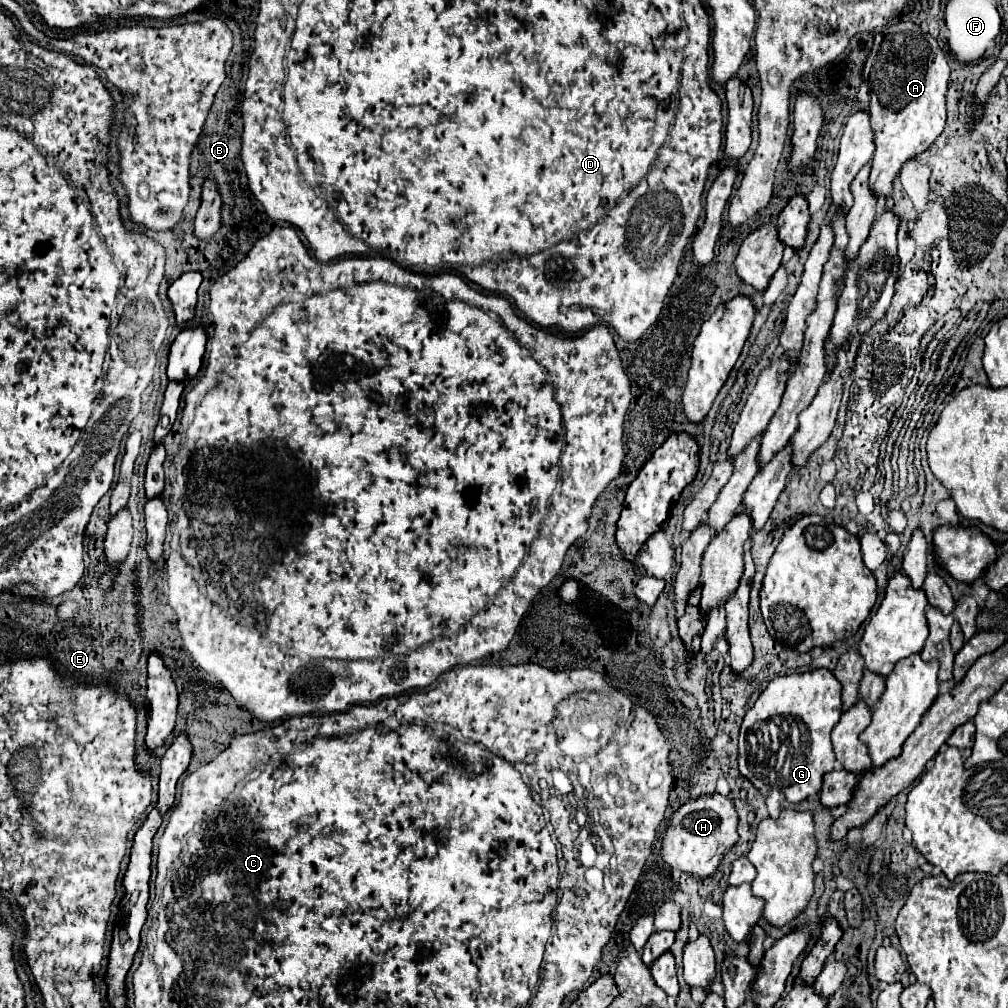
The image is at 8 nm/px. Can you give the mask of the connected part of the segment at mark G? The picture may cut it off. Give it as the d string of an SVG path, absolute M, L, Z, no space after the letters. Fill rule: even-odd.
M818 668L806 674L790 674L774 678L768 684L768 688L760 694L756 704L744 716L738 748L740 774L762 792L770 790L784 792L788 802L802 802L808 796L818 794L822 790L824 774L834 770L836 754L832 748L830 732L840 720L840 716L842 716L842 684L830 670ZM774 716L790 716L790 718L774 718ZM768 718L770 722L766 724L768 732L772 726L770 732L772 746L770 752L762 752L762 742L754 738L754 722L764 722ZM774 724L780 726L778 736Z

